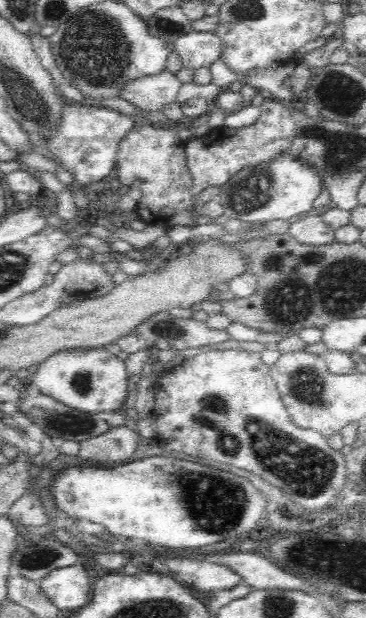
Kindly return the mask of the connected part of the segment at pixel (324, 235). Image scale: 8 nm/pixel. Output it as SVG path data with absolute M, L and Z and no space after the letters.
M311 214L292 219L286 232L297 243L306 246L327 245L334 241L333 229L329 229L320 216Z

